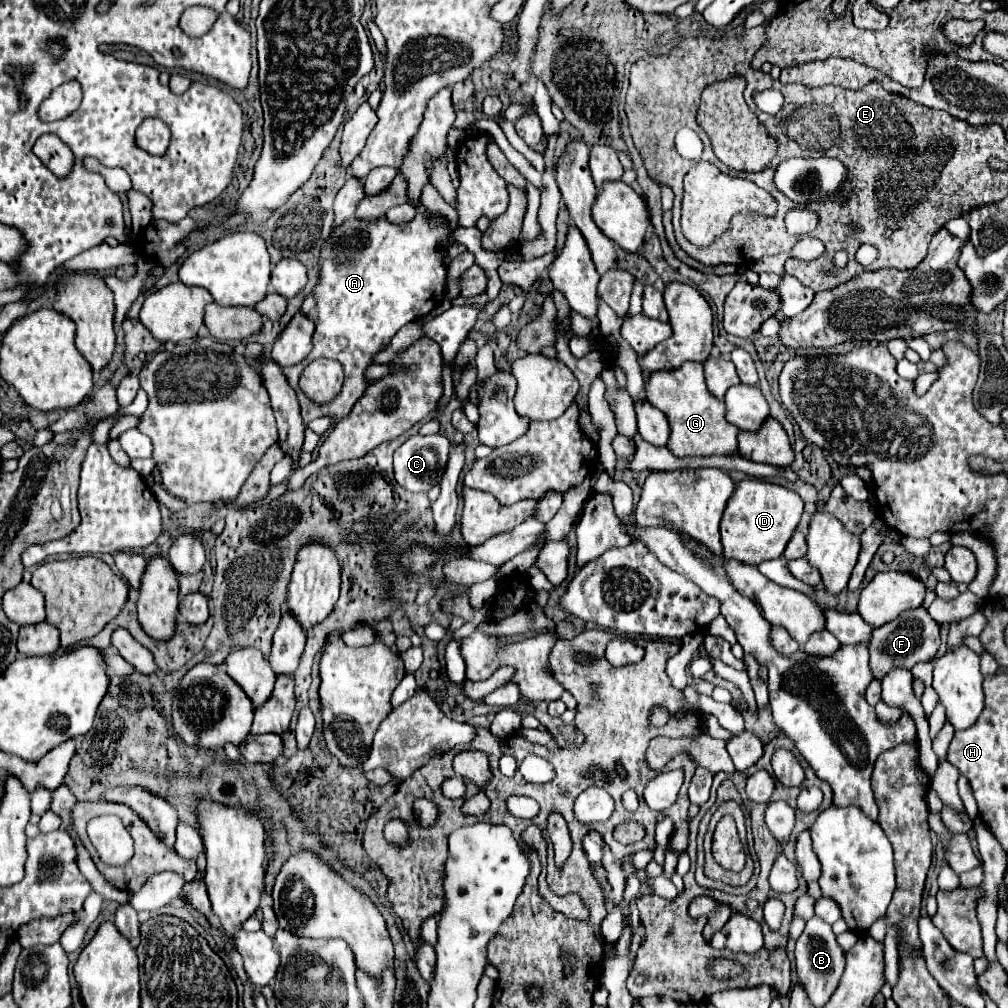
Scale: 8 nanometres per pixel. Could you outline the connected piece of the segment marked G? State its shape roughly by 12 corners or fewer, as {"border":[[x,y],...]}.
{"border":[[702,364],[652,372],[646,396],[674,456],[730,454],[738,428]]}

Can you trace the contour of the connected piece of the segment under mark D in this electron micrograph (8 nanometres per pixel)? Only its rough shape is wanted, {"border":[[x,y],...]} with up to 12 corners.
{"border":[[742,480],[722,516],[722,554],[780,558],[802,518],[786,486]]}

